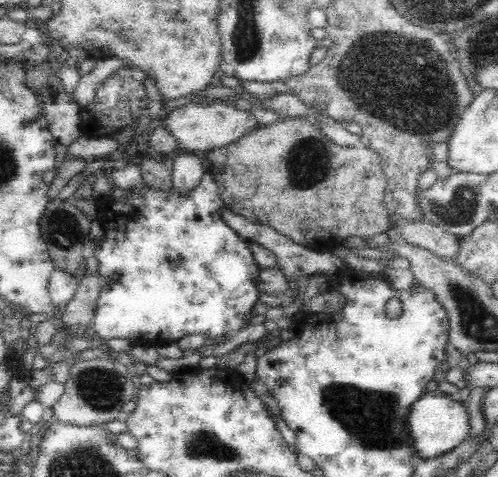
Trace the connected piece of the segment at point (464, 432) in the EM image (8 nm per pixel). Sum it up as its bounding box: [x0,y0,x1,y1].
[409,391,470,459]

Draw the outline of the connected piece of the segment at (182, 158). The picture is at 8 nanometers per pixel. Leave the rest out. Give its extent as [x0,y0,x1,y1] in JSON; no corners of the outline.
[173,151,206,191]

